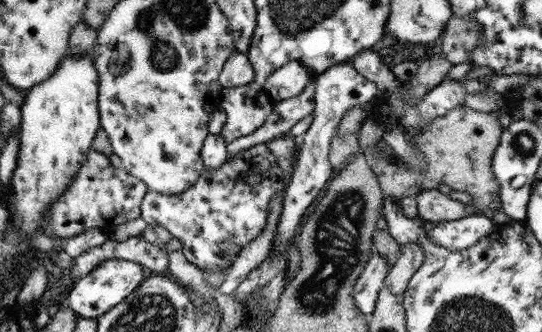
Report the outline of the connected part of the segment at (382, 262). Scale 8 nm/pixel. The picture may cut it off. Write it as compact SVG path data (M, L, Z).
M374 250L367 266L362 269L353 287L353 302L362 312L362 315L374 312L384 279L390 269L388 259Z

